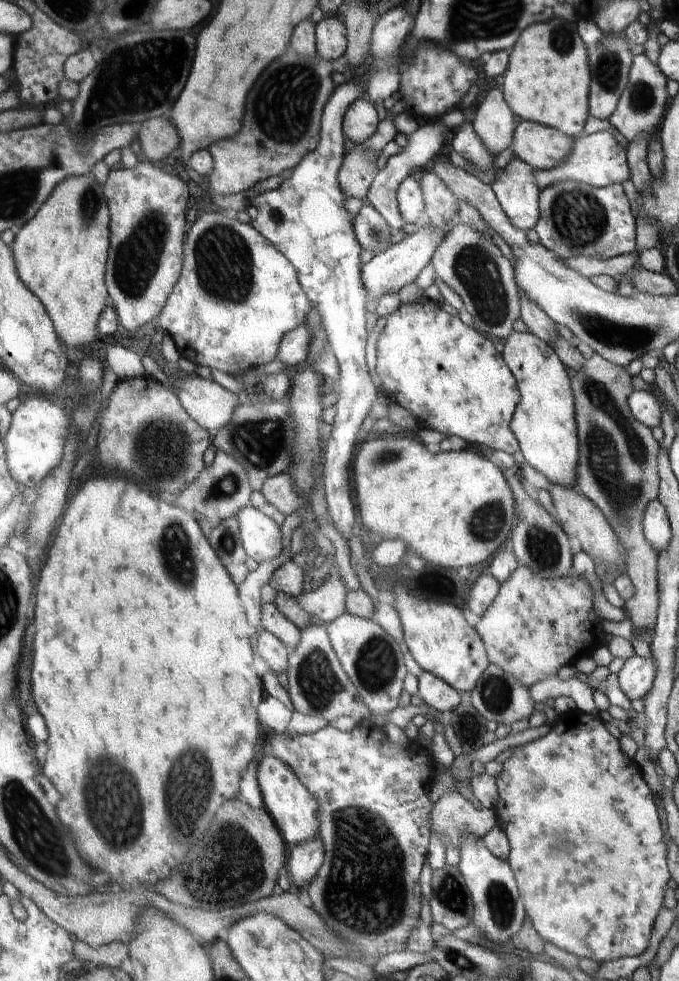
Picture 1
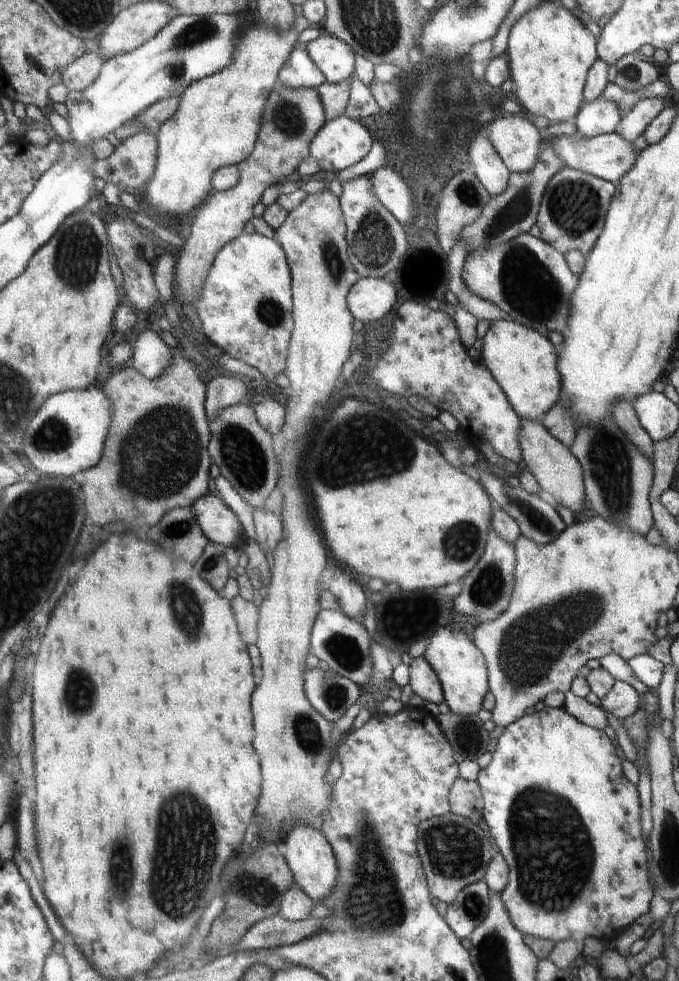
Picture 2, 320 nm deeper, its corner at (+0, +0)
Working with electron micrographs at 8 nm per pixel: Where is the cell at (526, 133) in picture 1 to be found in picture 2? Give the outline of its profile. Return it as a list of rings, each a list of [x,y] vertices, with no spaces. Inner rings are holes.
[[[576,133],[572,136],[550,138],[555,151],[563,158],[566,167],[581,170],[608,182],[618,182],[637,162],[637,147],[618,133],[606,133],[597,137],[582,137]]]

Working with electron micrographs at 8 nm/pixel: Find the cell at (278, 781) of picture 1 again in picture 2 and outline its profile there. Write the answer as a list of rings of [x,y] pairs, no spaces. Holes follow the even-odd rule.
[[[297,825],[286,836],[282,847],[290,870],[293,871],[293,877],[296,879],[296,886],[300,887],[314,904],[326,901],[335,892],[339,880],[337,859],[328,838],[313,826]]]

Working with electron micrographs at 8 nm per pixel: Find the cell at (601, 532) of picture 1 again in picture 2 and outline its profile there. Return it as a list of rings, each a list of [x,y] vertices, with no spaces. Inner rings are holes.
[[[521,418],[521,433],[517,438],[521,445],[521,462],[524,467],[537,478],[537,483],[541,486],[542,492],[550,494],[550,501],[553,504],[561,504],[572,510],[576,517],[586,514],[586,508],[583,506],[585,501],[585,483],[584,471],[581,469],[581,463],[577,457],[562,441],[559,441],[538,419]]]

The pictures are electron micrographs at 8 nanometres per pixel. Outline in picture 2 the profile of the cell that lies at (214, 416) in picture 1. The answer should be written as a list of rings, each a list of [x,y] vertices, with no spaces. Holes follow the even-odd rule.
[[[148,330],[138,336],[133,366],[148,378],[159,379],[162,373],[173,367],[173,362],[172,348],[156,330]]]

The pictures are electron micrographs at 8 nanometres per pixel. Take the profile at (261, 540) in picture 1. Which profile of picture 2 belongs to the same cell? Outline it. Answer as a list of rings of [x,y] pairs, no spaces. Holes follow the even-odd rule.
[[[214,493],[214,494],[207,494],[205,497],[199,498],[192,506],[194,514],[196,514],[196,518],[200,521],[200,526],[204,529],[204,532],[206,533],[206,536],[211,540],[212,543],[218,543],[224,546],[240,546],[240,544],[244,543],[238,543],[238,540],[242,538],[242,529],[243,527],[240,526],[240,522],[238,521],[238,518],[234,516],[234,512],[232,510],[228,510],[228,506],[226,505],[226,502],[220,498],[220,494]]]

